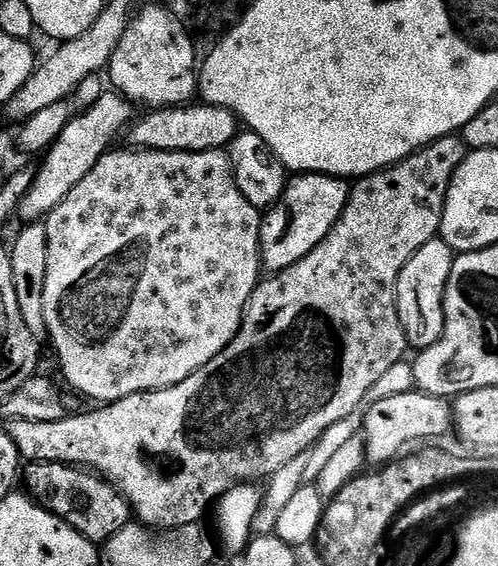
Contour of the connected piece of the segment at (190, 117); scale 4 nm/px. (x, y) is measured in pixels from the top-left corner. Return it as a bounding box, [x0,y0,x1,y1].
[127,103,239,153]

